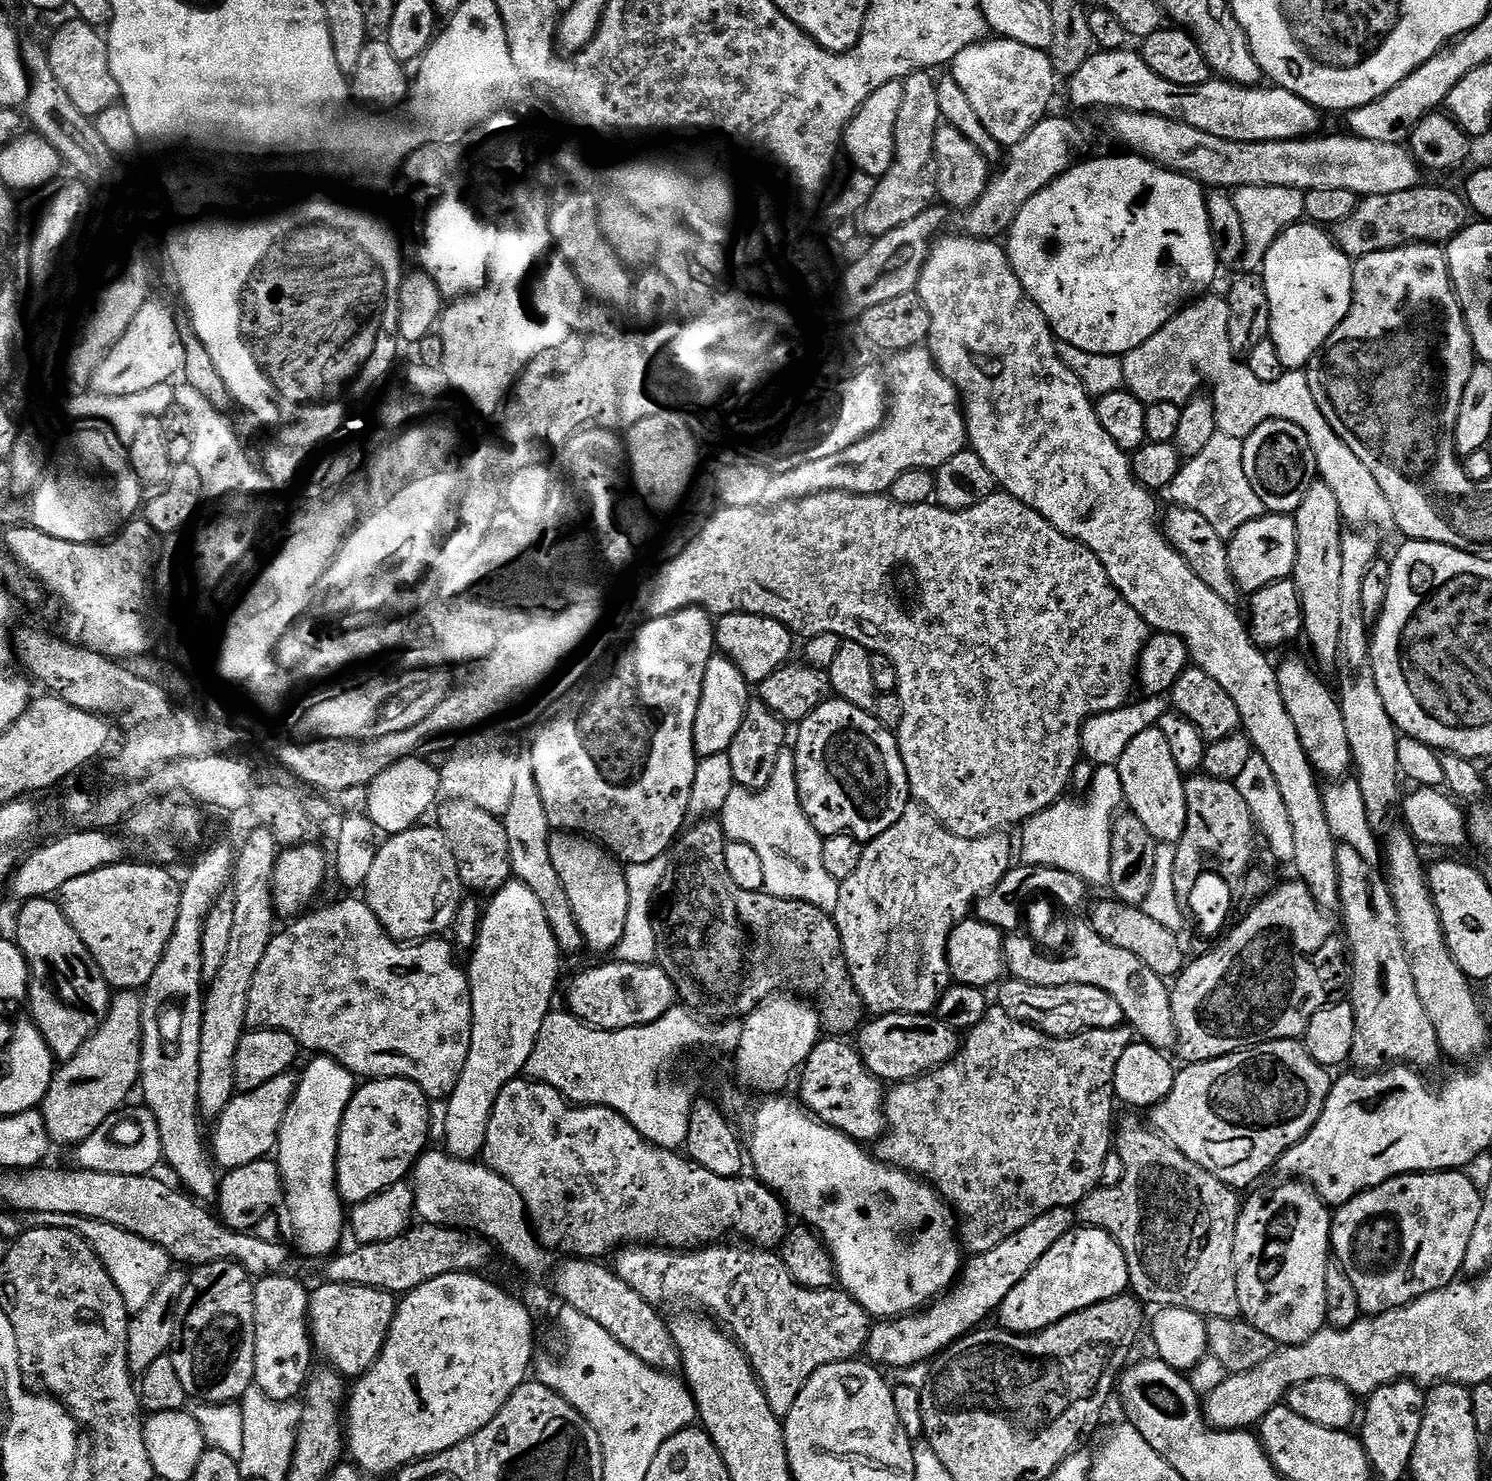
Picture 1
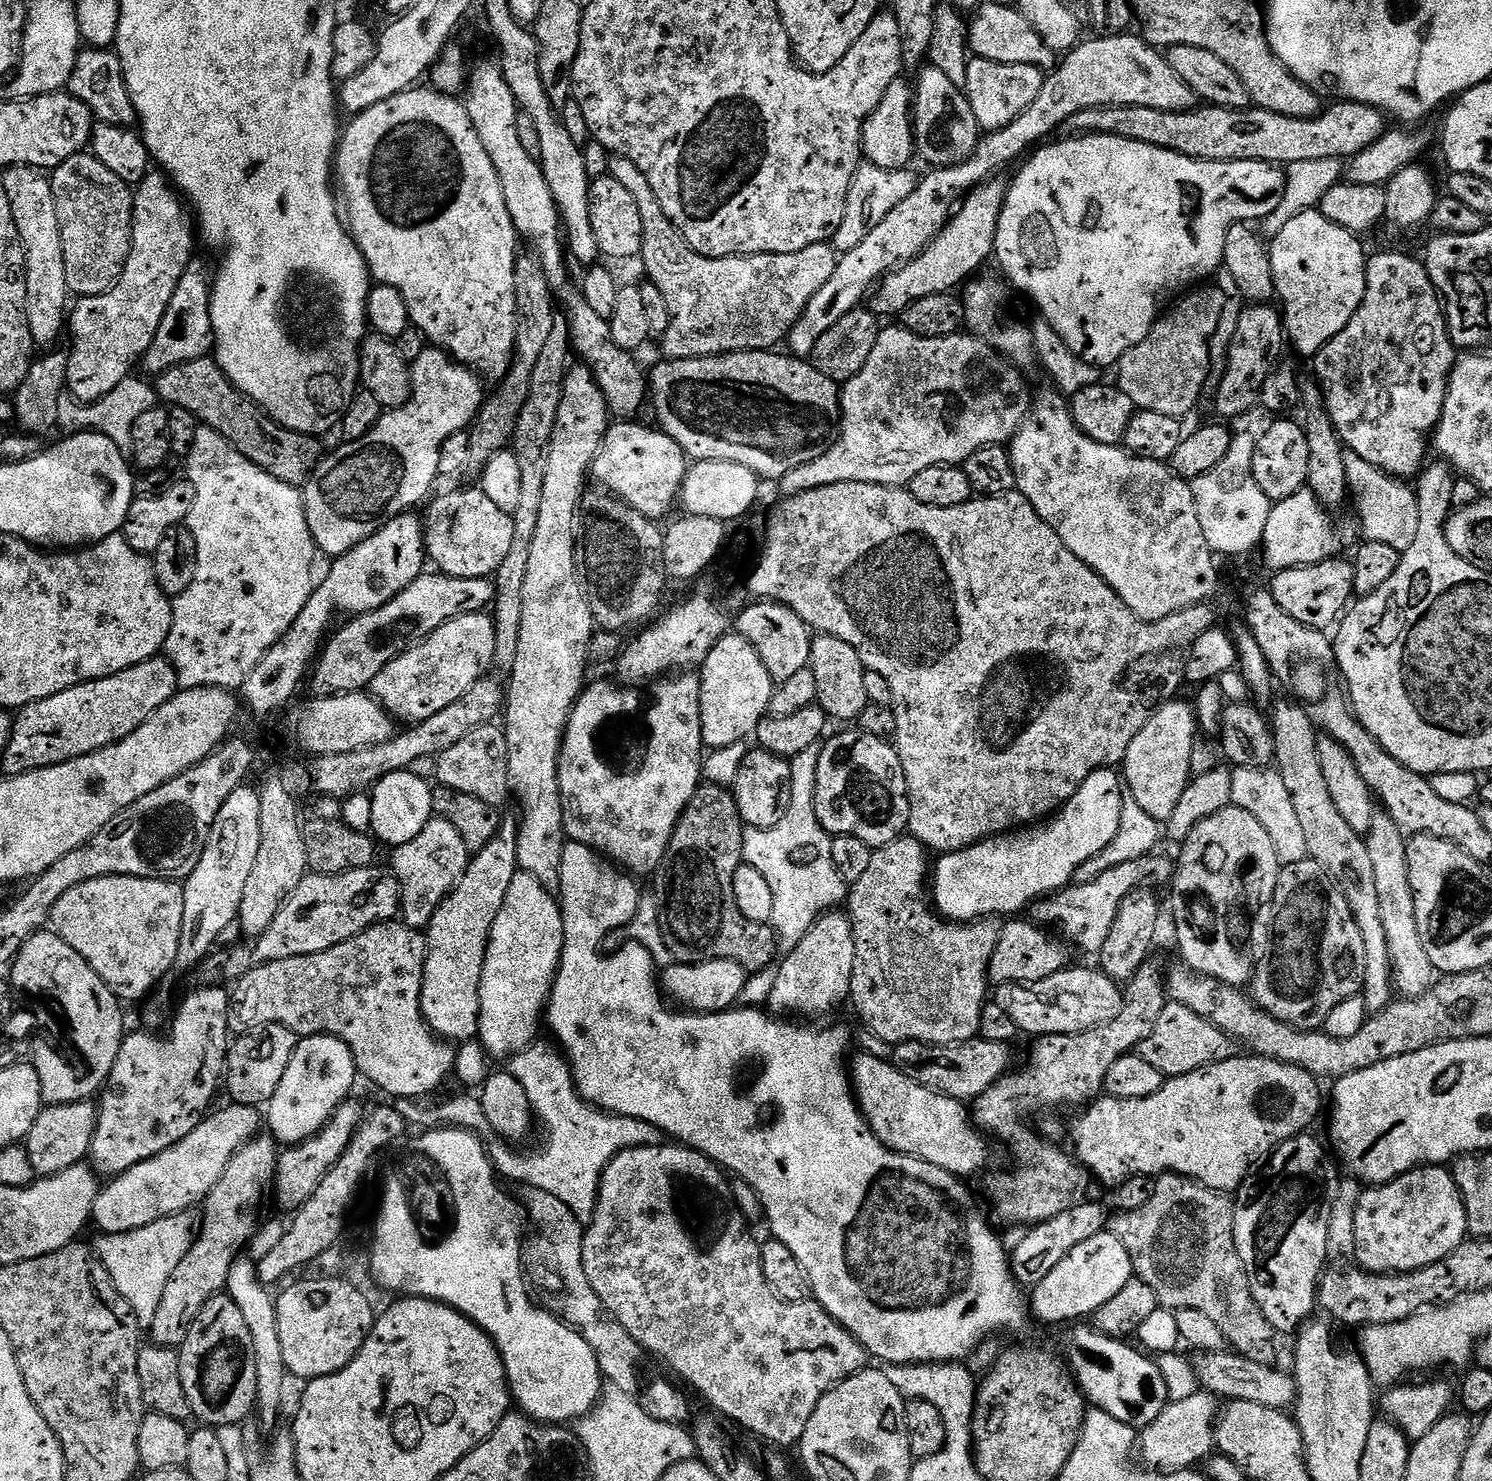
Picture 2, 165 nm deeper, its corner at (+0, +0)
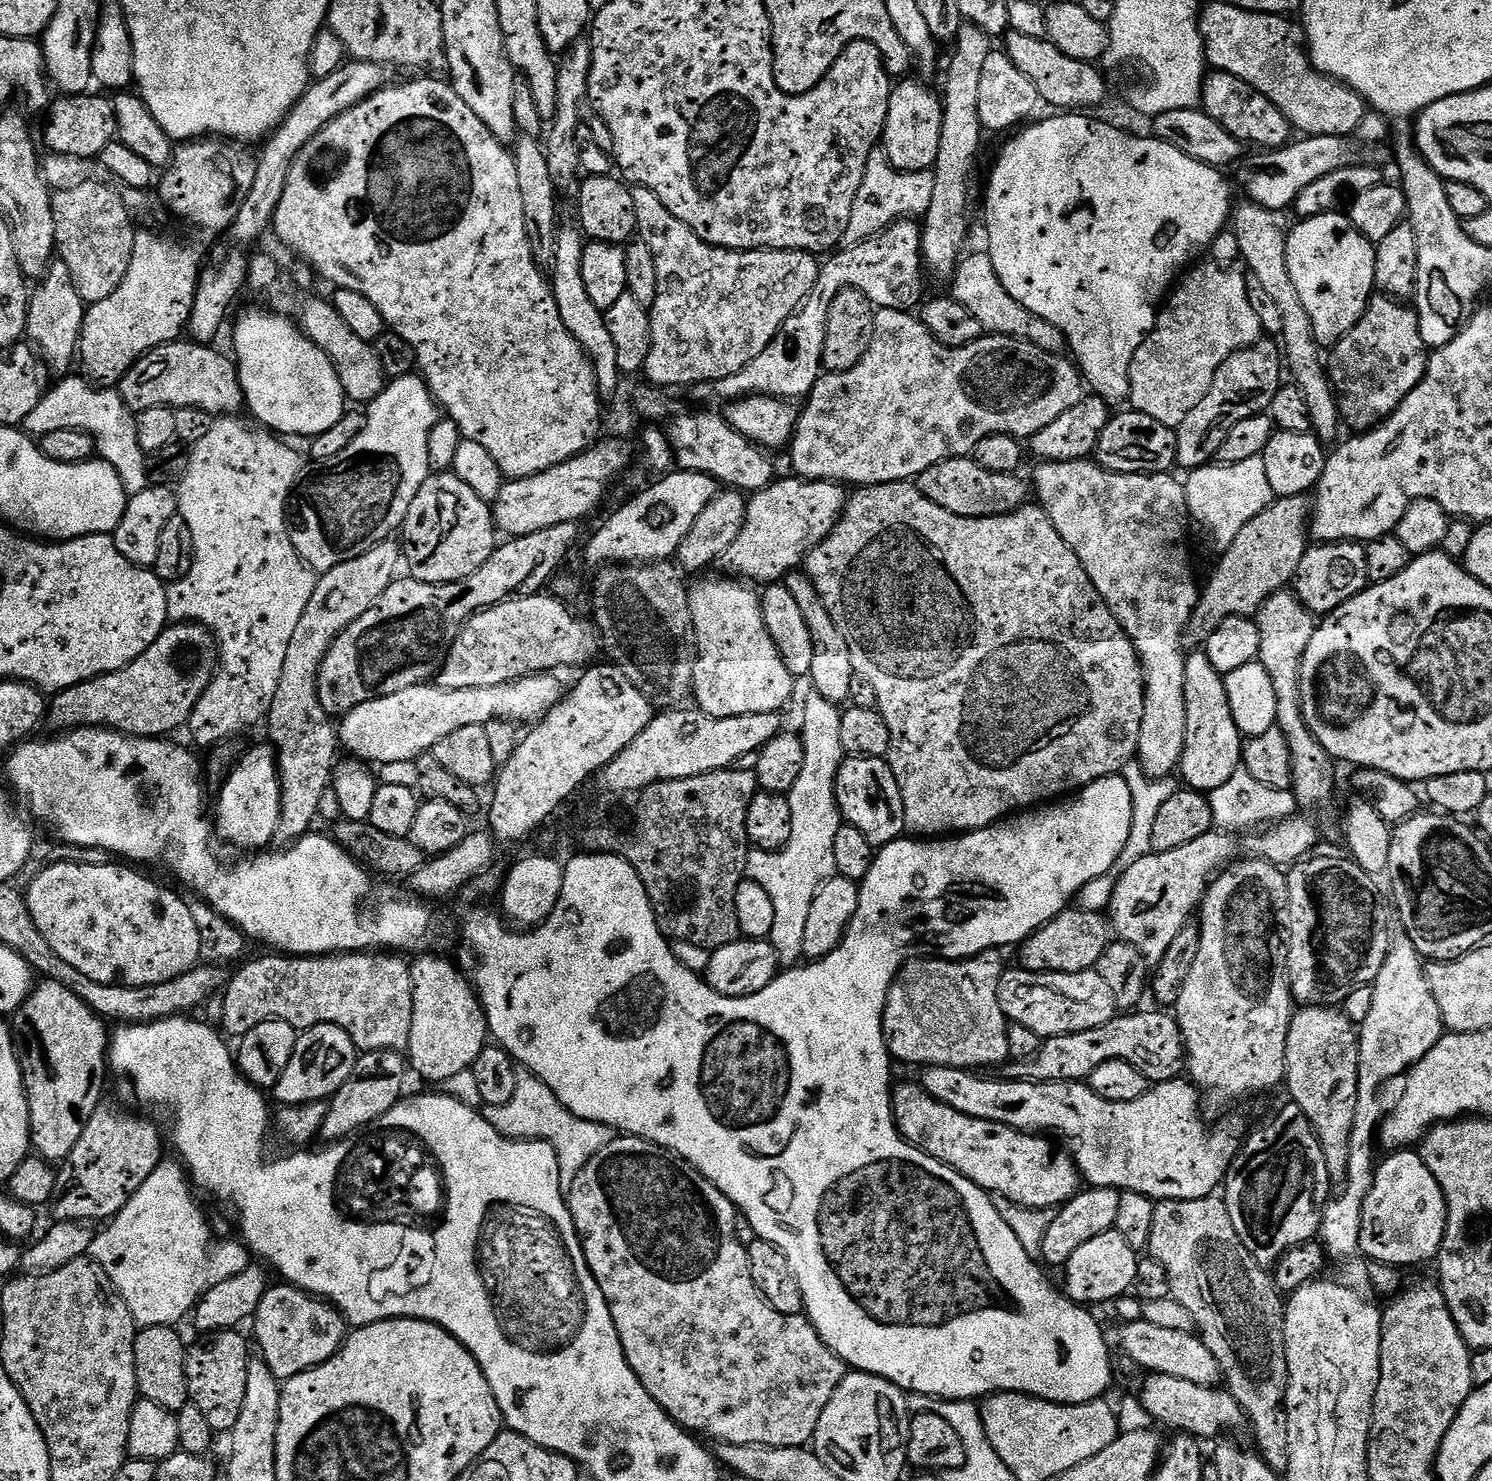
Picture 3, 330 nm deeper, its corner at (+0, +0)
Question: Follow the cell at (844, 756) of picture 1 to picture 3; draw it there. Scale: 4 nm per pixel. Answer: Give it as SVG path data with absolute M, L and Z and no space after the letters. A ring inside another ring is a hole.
M848 756L836 775L836 805L840 808L843 823L853 824L862 830L862 834L866 834L874 846L892 844L905 835L902 790L898 790L898 782L887 759L878 756Z

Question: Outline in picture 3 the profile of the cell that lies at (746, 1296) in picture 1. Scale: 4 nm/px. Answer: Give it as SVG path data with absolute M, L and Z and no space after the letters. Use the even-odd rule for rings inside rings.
M620 1134L602 1146L602 1150L598 1150L590 1162L586 1162L578 1178L574 1178L574 1186L567 1189L566 1199L572 1215L572 1228L580 1236L582 1258L588 1263L595 1287L598 1292L600 1287L604 1295L604 1304L608 1307L606 1316L618 1330L626 1362L634 1370L638 1382L646 1386L646 1394L650 1394L658 1406L666 1409L668 1417L689 1432L701 1437L709 1436L721 1445L808 1448L815 1441L818 1418L822 1418L826 1402L834 1398L834 1390L838 1390L845 1378L846 1365L842 1358L838 1358L838 1354L834 1354L834 1350L830 1350L830 1346L826 1346L826 1342L822 1342L818 1330L814 1330L807 1315L778 1314L778 1310L774 1310L774 1306L762 1298L750 1274L748 1249L742 1242L738 1242L738 1234L734 1230L738 1209L730 1202L730 1198L726 1198L726 1194L722 1194L722 1190L718 1190L718 1186L710 1183L690 1162L674 1155L667 1148L643 1140L640 1136Z

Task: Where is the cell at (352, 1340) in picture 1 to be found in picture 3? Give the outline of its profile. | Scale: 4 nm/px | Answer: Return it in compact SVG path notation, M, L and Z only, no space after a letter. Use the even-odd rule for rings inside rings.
M287 1282L279 1283L265 1290L250 1326L260 1347L259 1359L270 1366L276 1380L283 1382L334 1358L349 1335L350 1325L334 1304Z

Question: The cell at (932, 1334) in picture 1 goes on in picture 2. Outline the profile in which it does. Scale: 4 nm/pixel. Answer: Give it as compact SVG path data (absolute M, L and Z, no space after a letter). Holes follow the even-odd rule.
M1077 1202L1070 1210L1062 1210L1062 1214L1027 1229L1023 1241L1010 1253L1012 1275L1015 1276L1017 1284L1035 1286L1042 1282L1042 1278L1046 1278L1046 1274L1050 1274L1050 1270L1054 1270L1054 1266L1058 1266L1058 1262L1062 1262L1062 1258L1066 1258L1066 1254L1074 1250L1074 1246L1087 1242L1105 1231L1110 1220L1109 1213L1104 1213L1100 1204L1084 1203Z

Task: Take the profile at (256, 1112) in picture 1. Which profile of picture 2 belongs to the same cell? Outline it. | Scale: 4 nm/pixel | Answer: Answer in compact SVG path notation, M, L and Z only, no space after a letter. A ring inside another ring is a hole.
M248 1106L227 1107L205 1116L198 1127L190 1130L182 1142L170 1146L170 1150L162 1150L162 1154L146 1158L146 1162L138 1162L138 1166L130 1166L130 1170L111 1177L105 1183L108 1185L105 1188L103 1185L94 1198L90 1220L94 1228L96 1224L95 1231L106 1236L129 1232L150 1226L150 1222L158 1222L167 1216L187 1213L195 1204L196 1207L203 1205L210 1190L218 1186L226 1162L230 1162L235 1152L254 1135L253 1109Z

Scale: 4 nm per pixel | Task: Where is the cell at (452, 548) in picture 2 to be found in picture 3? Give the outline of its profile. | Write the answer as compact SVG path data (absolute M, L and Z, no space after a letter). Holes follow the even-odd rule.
M451 471L429 475L427 482L414 494L414 502L410 502L410 510L404 519L402 529L402 560L406 565L407 575L414 580L427 584L456 584L462 578L474 574L478 566L482 566L492 557L498 547L498 529L496 518L492 515L489 501L478 498L462 478Z

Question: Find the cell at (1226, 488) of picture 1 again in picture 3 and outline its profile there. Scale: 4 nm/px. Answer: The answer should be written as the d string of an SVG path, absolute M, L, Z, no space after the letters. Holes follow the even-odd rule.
M1263 456L1246 458L1246 462L1221 464L1213 462L1203 468L1194 468L1187 473L1188 480L1183 481L1188 514L1212 535L1217 549L1223 550L1238 538L1242 526L1250 522L1250 518L1258 518L1266 506L1273 502L1270 481L1266 478L1266 462Z

